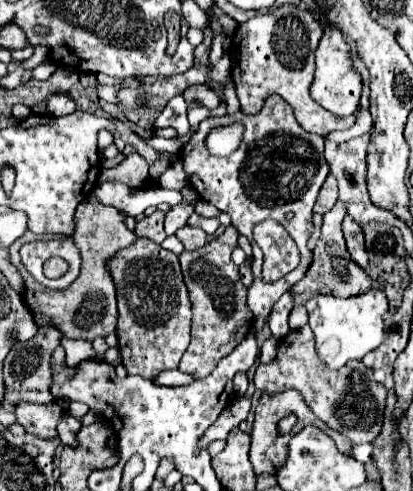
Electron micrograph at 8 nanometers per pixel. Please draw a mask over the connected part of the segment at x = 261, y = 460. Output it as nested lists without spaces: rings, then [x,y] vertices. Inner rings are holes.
[[[292,388],[286,390],[286,392],[278,392],[278,396],[270,396],[270,392],[262,392],[260,402],[258,402],[258,406],[256,406],[256,420],[254,420],[254,426],[252,426],[250,462],[252,462],[252,466],[254,466],[254,472],[256,472],[256,474],[262,474],[262,472],[266,472],[266,474],[276,474],[276,472],[284,466],[284,462],[286,462],[286,458],[288,458],[288,444],[290,444],[292,436],[294,436],[296,432],[300,432],[300,430],[302,430],[304,426],[308,426],[308,424],[318,426],[320,430],[324,430],[324,432],[336,442],[336,446],[338,446],[340,452],[344,452],[344,454],[350,454],[350,452],[352,452],[350,442],[348,442],[342,434],[336,434],[332,428],[328,428],[326,424],[322,424],[322,420],[318,420],[318,418],[310,412],[310,406],[308,406],[308,404],[302,400],[302,396],[300,396],[298,392],[294,392]],[[286,414],[296,414],[296,416],[298,416],[296,428],[294,428],[290,434],[286,434],[286,436],[278,436],[278,434],[276,434],[276,424],[278,424],[278,420],[284,418]]]

